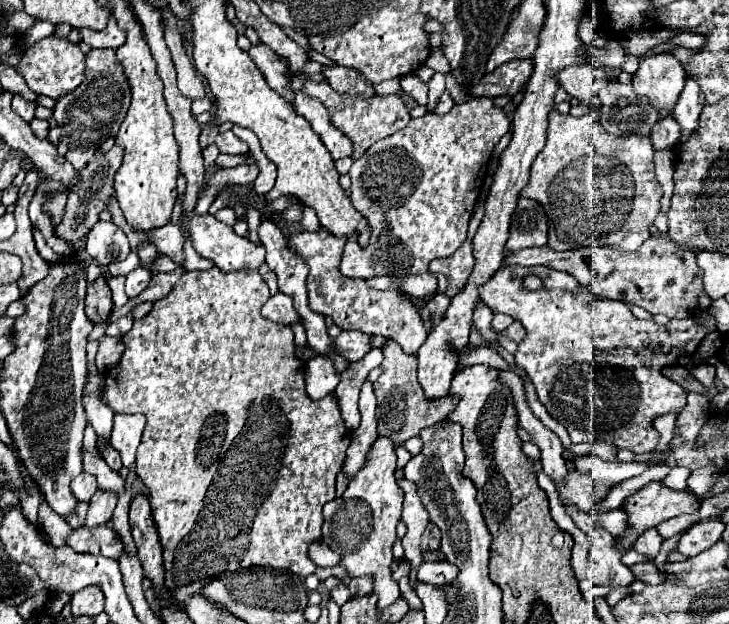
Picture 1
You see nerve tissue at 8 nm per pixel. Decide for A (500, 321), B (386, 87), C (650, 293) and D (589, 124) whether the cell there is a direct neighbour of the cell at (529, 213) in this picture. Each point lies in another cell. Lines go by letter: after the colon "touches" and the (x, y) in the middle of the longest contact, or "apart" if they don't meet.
A: apart
B: apart
C: touches (526, 247)
D: touches (544, 212)

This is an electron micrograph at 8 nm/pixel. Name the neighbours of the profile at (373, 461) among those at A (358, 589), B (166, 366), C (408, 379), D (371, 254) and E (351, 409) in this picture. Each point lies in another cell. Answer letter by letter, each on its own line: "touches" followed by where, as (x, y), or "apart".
A: touches (364, 575)
B: touches (323, 516)
C: touches (389, 438)
D: apart
E: apart

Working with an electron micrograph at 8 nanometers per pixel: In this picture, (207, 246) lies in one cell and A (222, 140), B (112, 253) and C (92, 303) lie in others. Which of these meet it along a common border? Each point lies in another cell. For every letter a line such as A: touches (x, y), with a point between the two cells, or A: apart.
A: apart
B: apart
C: apart

